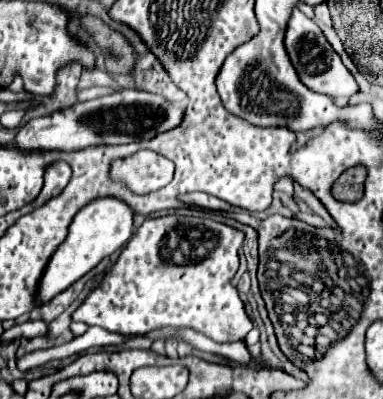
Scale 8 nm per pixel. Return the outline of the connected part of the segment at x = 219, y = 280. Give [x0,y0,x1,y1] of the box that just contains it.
[72,215,254,343]

